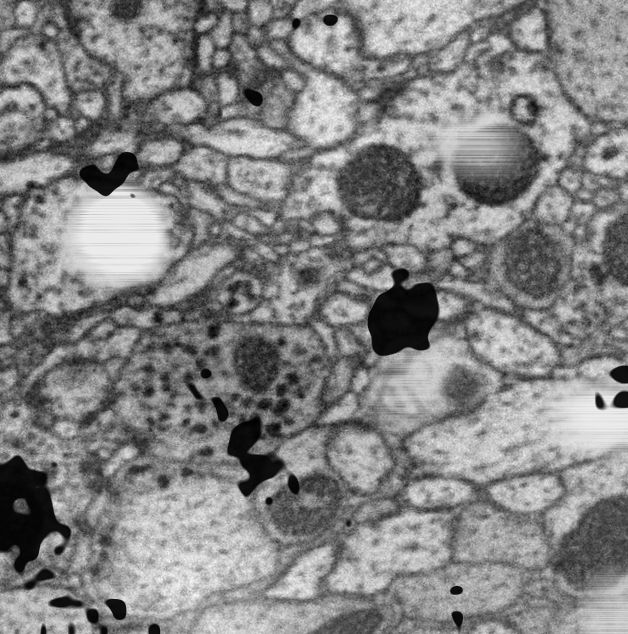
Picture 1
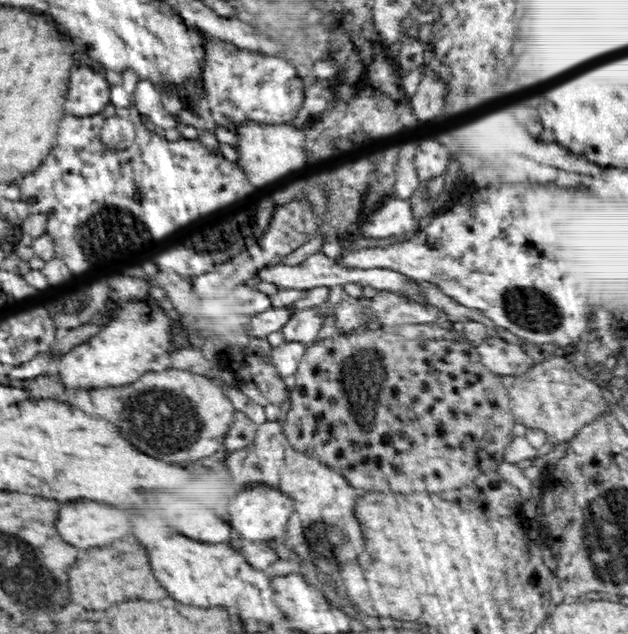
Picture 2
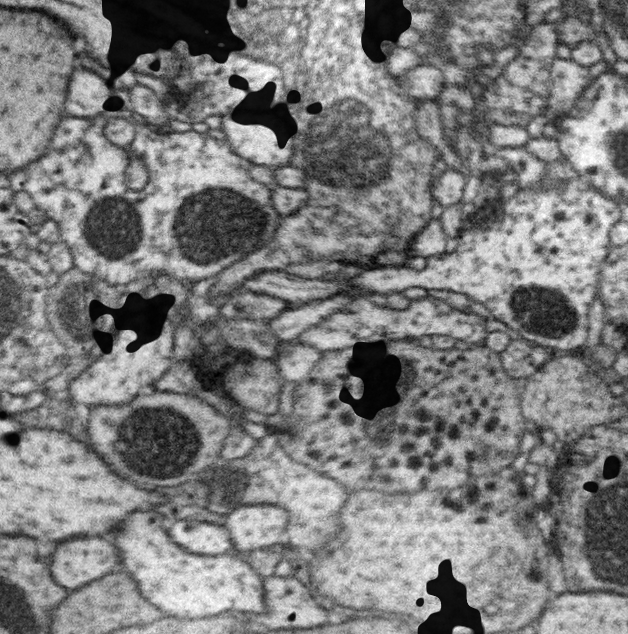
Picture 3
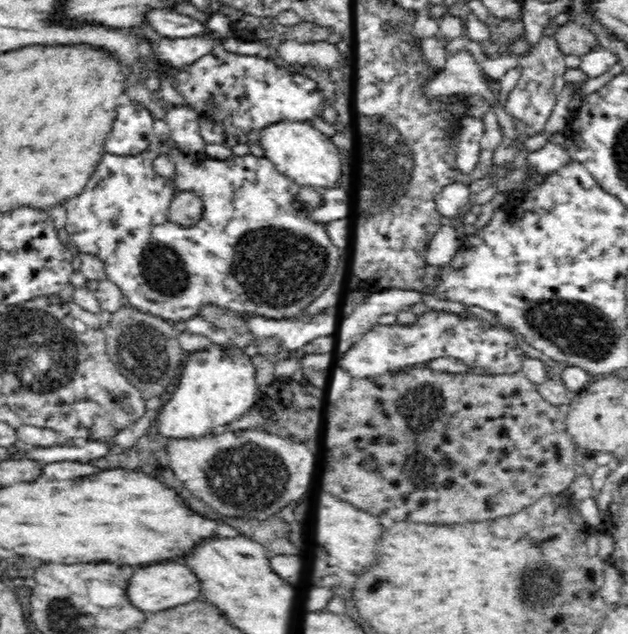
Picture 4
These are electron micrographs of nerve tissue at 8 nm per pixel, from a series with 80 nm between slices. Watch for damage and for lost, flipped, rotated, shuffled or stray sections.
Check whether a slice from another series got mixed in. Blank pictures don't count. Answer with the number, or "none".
none

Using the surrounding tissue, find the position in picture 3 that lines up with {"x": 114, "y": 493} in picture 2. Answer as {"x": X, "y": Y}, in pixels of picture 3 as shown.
{"x": 113, "y": 524}

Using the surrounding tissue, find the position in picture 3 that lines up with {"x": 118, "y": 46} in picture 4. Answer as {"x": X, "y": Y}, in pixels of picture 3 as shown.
{"x": 79, "y": 13}

